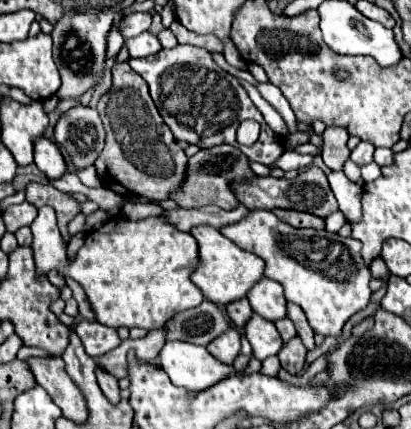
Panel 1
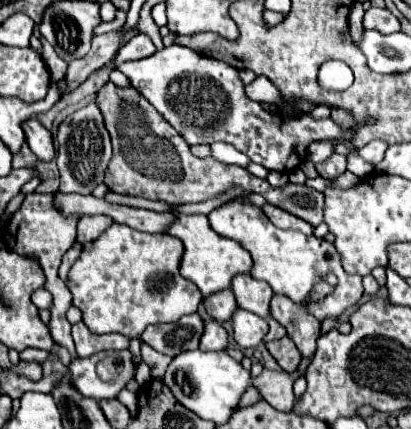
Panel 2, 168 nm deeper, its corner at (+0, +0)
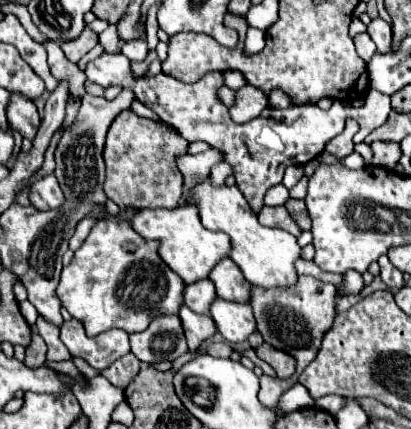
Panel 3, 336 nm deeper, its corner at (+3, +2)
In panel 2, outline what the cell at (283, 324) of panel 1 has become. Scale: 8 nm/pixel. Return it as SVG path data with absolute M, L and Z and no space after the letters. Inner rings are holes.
M269 317L267 323L269 323L269 333L265 335L265 343L275 341L275 339L283 339L287 335L287 329L281 323L277 323L273 317Z

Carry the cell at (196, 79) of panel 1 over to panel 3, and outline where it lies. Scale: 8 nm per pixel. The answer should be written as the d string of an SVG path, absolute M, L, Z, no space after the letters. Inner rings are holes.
M100 55L86 67L86 77L102 87L122 85L132 87L136 99L150 107L162 121L172 125L188 143L204 141L212 149L222 151L224 161L236 171L236 187L242 191L246 201L250 203L252 213L258 213L264 207L264 193L282 181L282 175L288 165L304 165L318 157L326 143L344 131L346 119L356 119L360 129L354 135L356 143L362 143L370 131L380 127L388 113L390 113L390 97L378 93L376 89L366 95L364 107L344 107L342 101L334 101L328 111L322 111L318 105L302 105L302 107L288 107L286 111L264 109L260 117L248 123L234 123L230 119L228 107L224 107L216 99L218 87L222 87L222 73L206 73L198 83L186 85L166 73L158 73L156 77L134 77L130 73L130 61L120 55Z

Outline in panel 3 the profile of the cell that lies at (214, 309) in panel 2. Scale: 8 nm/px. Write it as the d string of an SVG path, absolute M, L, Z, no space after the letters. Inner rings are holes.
M202 279L202 281L196 281L194 285L184 287L184 305L188 305L194 313L206 315L214 299L216 299L216 291L210 279Z

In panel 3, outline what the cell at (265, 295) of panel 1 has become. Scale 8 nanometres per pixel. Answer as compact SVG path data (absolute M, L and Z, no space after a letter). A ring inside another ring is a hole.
M224 257L224 261L218 261L218 265L210 271L208 279L214 283L216 295L220 299L236 303L250 301L250 285L242 277L242 271L228 257Z

